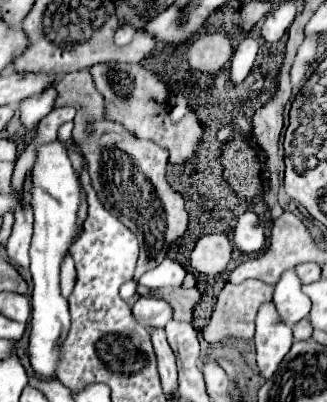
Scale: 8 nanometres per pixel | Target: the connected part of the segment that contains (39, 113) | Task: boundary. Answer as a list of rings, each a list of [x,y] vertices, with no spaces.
[[[50,88],[46,90],[46,94],[40,94],[40,96],[34,96],[34,98],[28,98],[26,102],[20,104],[20,112],[22,112],[22,124],[26,126],[26,136],[30,138],[30,130],[36,128],[36,124],[48,114],[52,112],[52,106],[54,106],[54,100],[56,100],[56,90]]]

